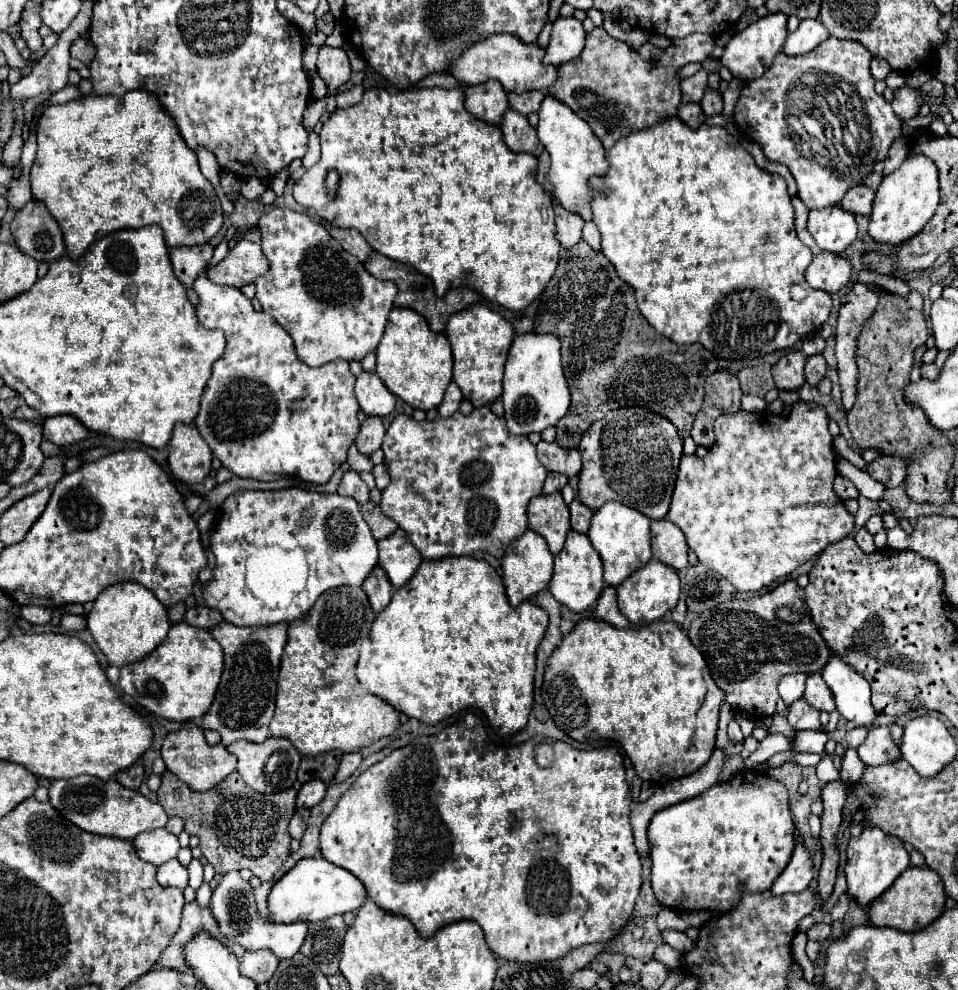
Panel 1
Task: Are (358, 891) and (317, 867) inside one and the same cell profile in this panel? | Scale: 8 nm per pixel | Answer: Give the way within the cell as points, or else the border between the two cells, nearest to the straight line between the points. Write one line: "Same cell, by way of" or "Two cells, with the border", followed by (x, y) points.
Same cell, by way of (334, 890)

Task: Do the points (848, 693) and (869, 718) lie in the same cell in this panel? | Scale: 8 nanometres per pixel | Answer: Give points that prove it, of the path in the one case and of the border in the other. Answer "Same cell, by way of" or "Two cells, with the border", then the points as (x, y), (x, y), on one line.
Same cell, by way of (856, 706)

